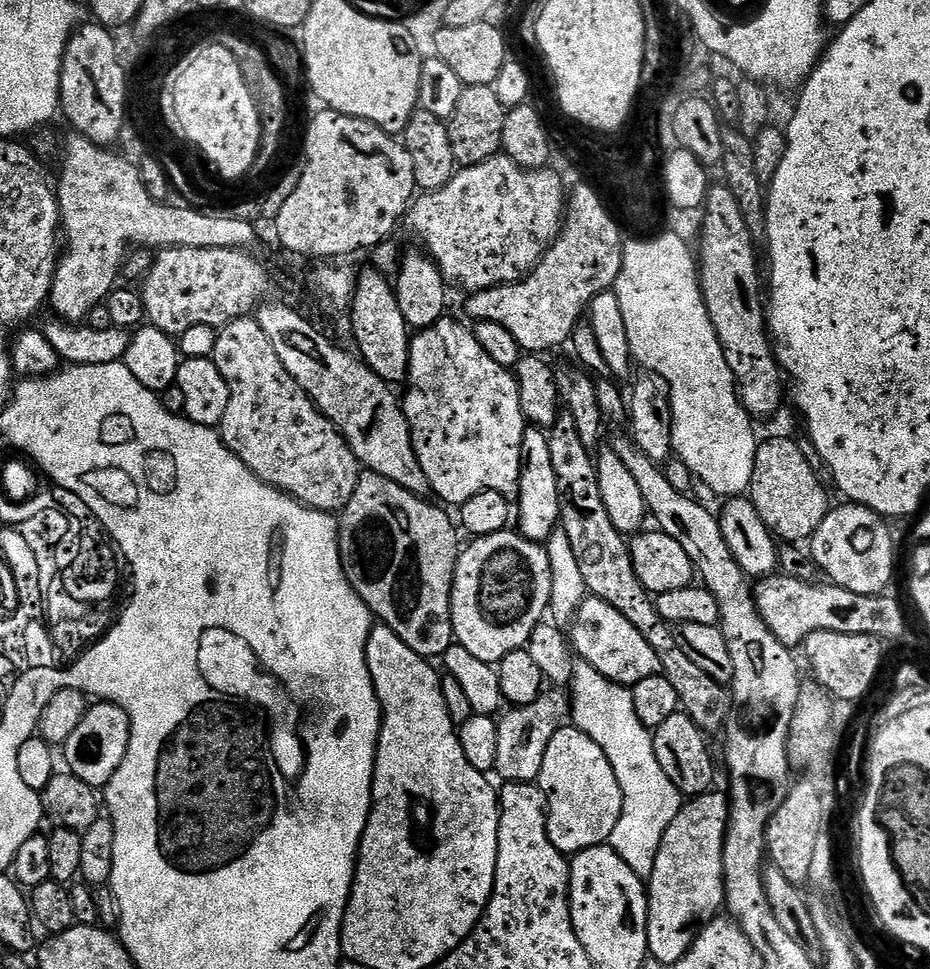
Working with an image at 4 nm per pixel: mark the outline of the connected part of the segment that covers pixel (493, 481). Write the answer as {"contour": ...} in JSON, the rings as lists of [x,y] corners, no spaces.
{"contour":[[[441,318],[434,326],[419,329],[408,346],[409,388],[408,393],[402,396],[402,405],[412,431],[417,460],[432,484],[433,493],[440,495],[439,499],[445,505],[464,504],[474,498],[474,494],[482,494],[482,490],[498,490],[498,494],[515,497],[520,490],[520,466],[524,458],[522,442],[526,427],[522,402],[518,402],[516,377],[509,369],[498,366],[498,362],[478,346],[478,338],[469,325],[467,328],[448,319]]]}

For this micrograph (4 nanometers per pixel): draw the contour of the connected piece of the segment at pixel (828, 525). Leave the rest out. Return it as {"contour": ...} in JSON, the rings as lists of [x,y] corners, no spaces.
{"contour":[[[844,502],[841,508],[833,507],[826,514],[822,526],[812,535],[810,541],[811,559],[815,560],[821,573],[831,583],[842,586],[846,590],[854,590],[854,594],[870,594],[879,596],[889,591],[888,583],[892,580],[892,567],[896,564],[896,552],[892,549],[892,532],[887,528],[885,517],[879,516],[861,504]]]}

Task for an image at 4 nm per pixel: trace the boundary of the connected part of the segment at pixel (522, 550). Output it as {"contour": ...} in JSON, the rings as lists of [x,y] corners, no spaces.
{"contour":[[[516,530],[477,536],[471,543],[456,560],[452,634],[455,643],[470,650],[474,658],[496,666],[508,655],[527,649],[535,628],[545,623],[552,606],[550,558],[543,543],[528,540]]]}

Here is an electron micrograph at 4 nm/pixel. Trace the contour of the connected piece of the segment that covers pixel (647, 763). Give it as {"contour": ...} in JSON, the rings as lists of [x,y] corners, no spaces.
{"contour":[[[580,662],[572,669],[572,678],[570,681],[570,720],[575,727],[581,728],[610,758],[610,766],[614,766],[614,774],[618,778],[618,786],[622,786],[624,795],[624,809],[618,818],[618,826],[614,826],[614,834],[610,834],[608,844],[638,874],[638,878],[648,881],[654,870],[654,858],[658,858],[658,846],[662,846],[662,834],[674,822],[674,818],[680,813],[682,807],[682,793],[666,778],[666,770],[658,766],[658,758],[654,754],[653,733],[634,714],[634,698],[631,691],[623,684],[615,684],[613,680],[607,680],[594,666]]]}

